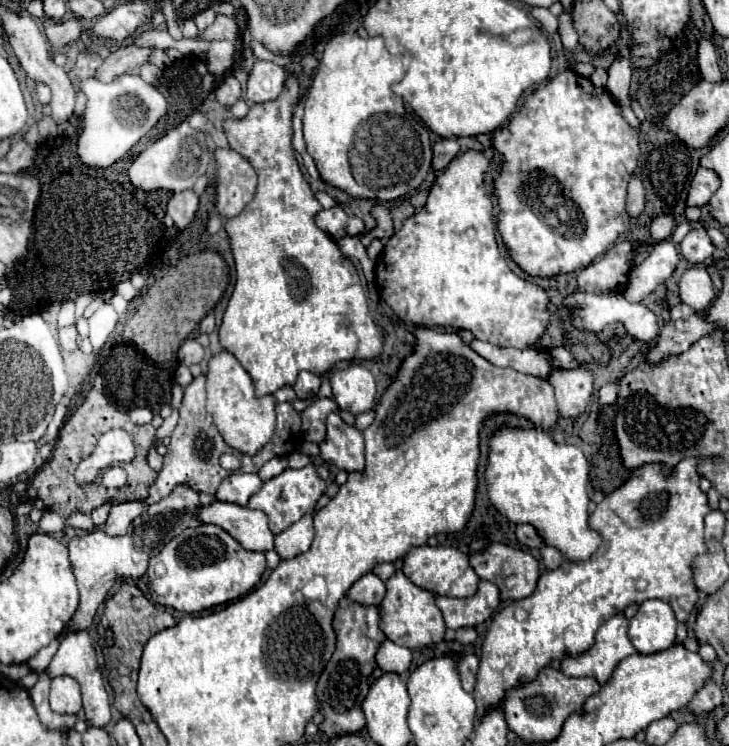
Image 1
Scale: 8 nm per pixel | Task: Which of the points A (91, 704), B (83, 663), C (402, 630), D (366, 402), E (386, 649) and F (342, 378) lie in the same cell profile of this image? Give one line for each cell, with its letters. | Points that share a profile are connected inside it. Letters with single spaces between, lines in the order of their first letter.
A B
C
D F
E

